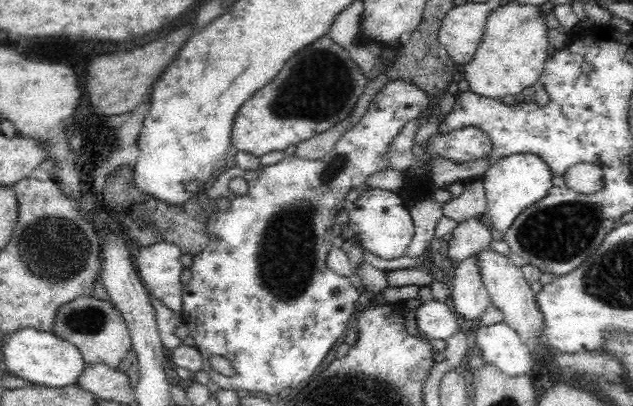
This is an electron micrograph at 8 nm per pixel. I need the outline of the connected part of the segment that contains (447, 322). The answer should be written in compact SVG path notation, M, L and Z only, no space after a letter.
M444 302L421 303L415 313L415 320L420 332L429 338L447 340L459 330L458 316L451 312Z

